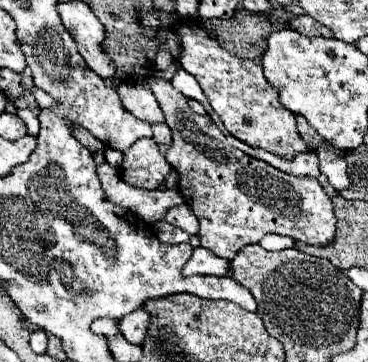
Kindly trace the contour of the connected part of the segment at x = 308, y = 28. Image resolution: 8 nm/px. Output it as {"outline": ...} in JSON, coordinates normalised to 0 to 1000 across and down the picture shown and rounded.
{"outline":[[[807,44],[785,61],[785,77],[807,83],[813,94],[823,99],[883,99],[883,105],[899,105],[899,83],[878,66],[867,66],[861,55],[845,55],[840,44]]]}

